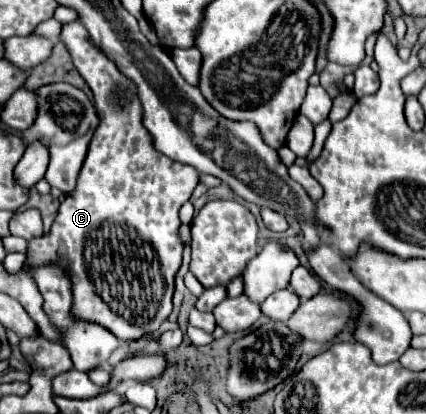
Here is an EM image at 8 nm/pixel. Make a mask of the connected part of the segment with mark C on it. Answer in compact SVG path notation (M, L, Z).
M80 22L64 24L60 40L66 44L76 70L94 94L100 126L90 142L76 190L60 204L52 230L46 236L30 240L24 266L42 264L48 260L66 260L74 286L72 314L106 326L120 340L138 340L156 330L172 312L174 276L182 262L178 210L192 196L192 190L198 184L198 170L194 166L170 160L154 148L152 138L142 126L142 108L134 82L120 74L120 70L102 54L102 50L92 46L92 40Z

